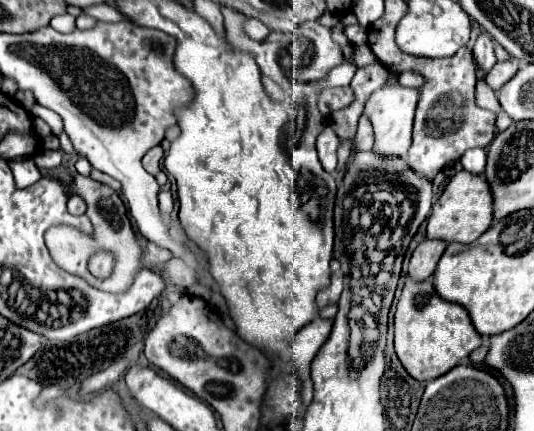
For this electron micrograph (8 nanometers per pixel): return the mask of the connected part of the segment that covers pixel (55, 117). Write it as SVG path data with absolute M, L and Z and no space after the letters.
M35 103L31 109L31 113L35 117L43 119L50 126L52 133L55 134L55 136L58 136L64 131L61 117L52 110Z

